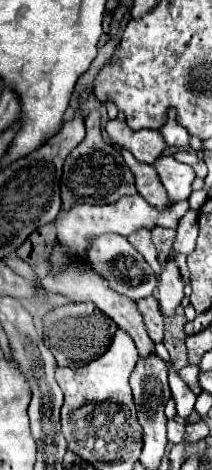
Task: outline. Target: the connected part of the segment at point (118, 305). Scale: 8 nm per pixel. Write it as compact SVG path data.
M65 271L65 273L61 273L59 277L49 277L49 275L47 275L41 283L45 285L47 291L51 291L51 293L61 293L61 295L65 295L65 297L71 299L71 301L93 301L95 307L101 309L107 317L111 317L111 319L117 323L119 329L123 329L123 331L127 331L127 333L131 335L131 339L135 341L135 347L139 349L139 355L149 355L149 353L155 351L153 341L151 341L149 335L145 333L145 325L143 325L143 321L141 321L141 313L137 313L135 301L129 301L127 297L121 297L119 293L113 293L113 291L105 285L105 281L101 281L101 277L97 277L95 273L91 273L91 271L85 271L85 273Z

